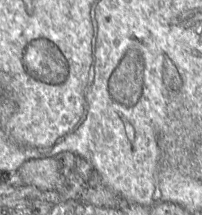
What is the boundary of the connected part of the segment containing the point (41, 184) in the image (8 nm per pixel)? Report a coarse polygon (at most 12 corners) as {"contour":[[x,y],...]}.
{"contour":[[53,158],[24,162],[17,170],[25,185],[54,190],[61,169]]}

